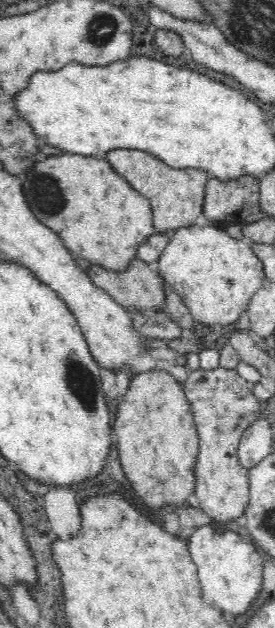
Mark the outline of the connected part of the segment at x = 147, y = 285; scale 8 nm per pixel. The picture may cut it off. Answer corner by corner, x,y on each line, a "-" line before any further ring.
135,257
129,262
128,269
119,273
108,270
99,264
91,264
87,273
97,287
106,291
107,295
110,295
117,303
130,311
139,310
145,314
163,310
167,312
167,309
164,309
166,294
164,285
166,283
156,268
146,261

